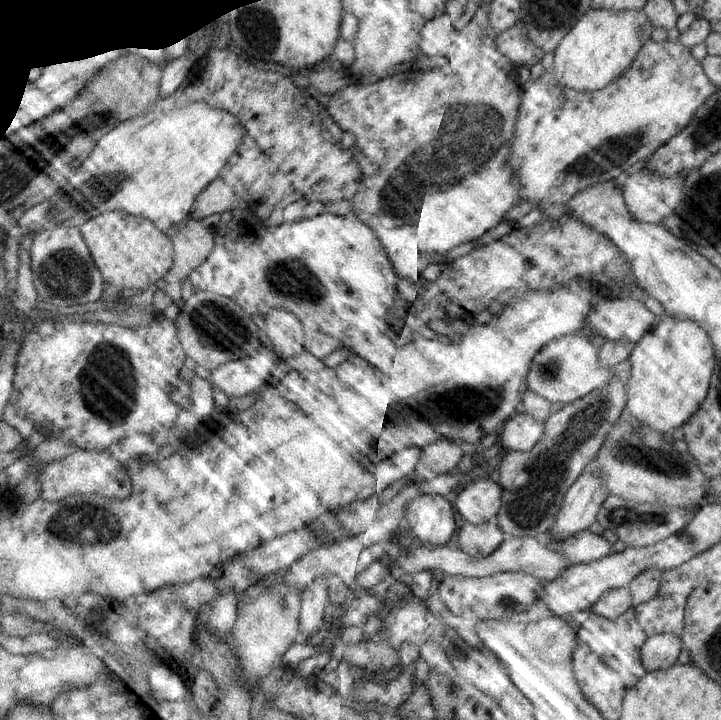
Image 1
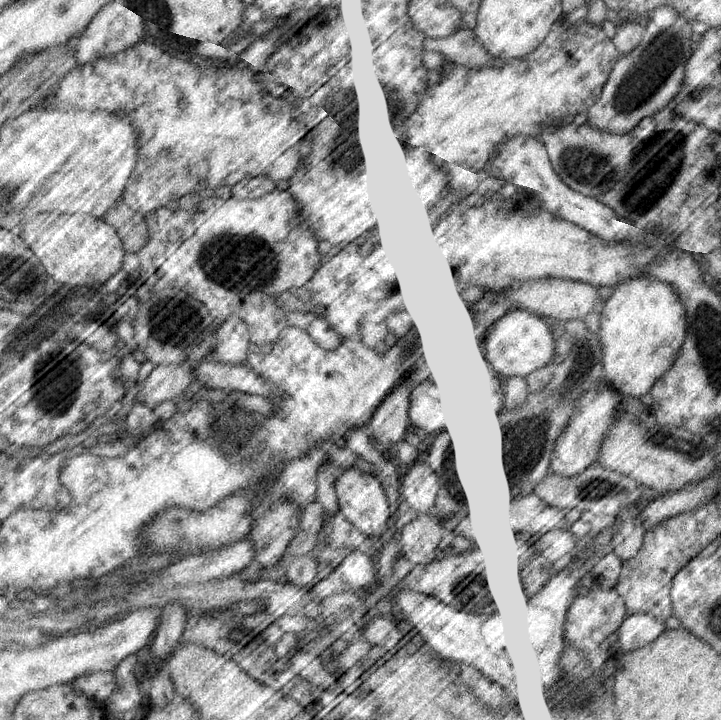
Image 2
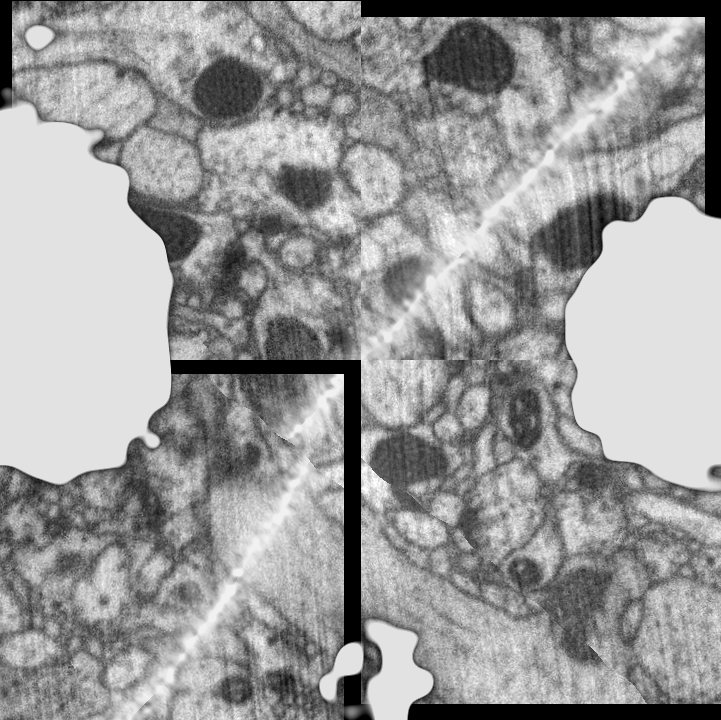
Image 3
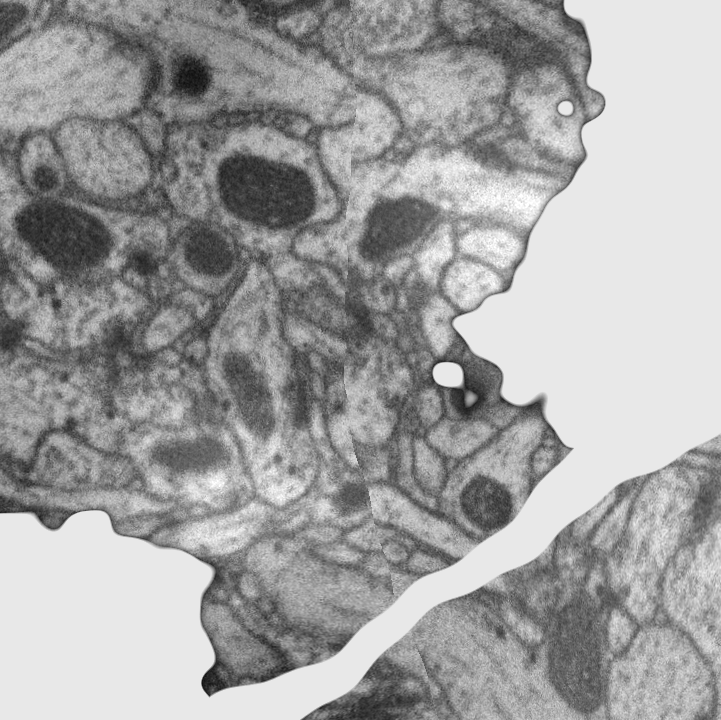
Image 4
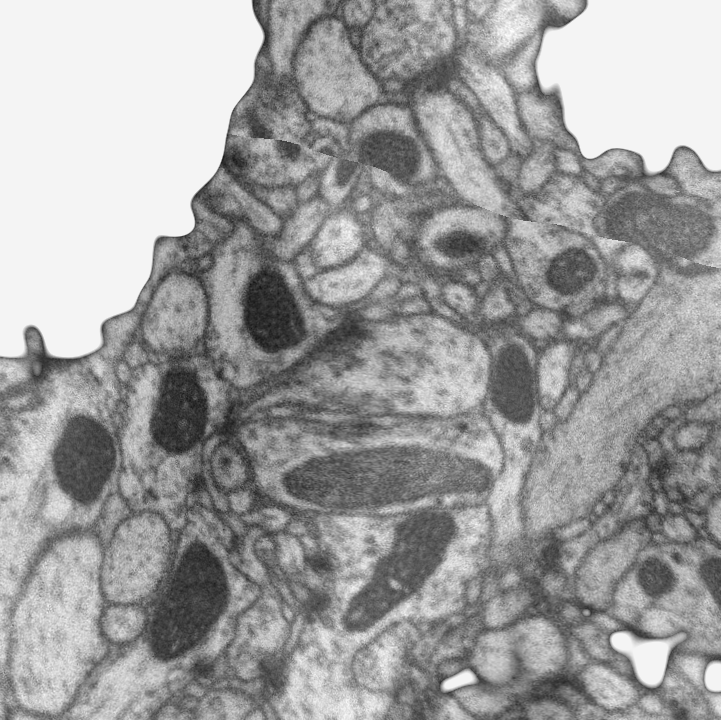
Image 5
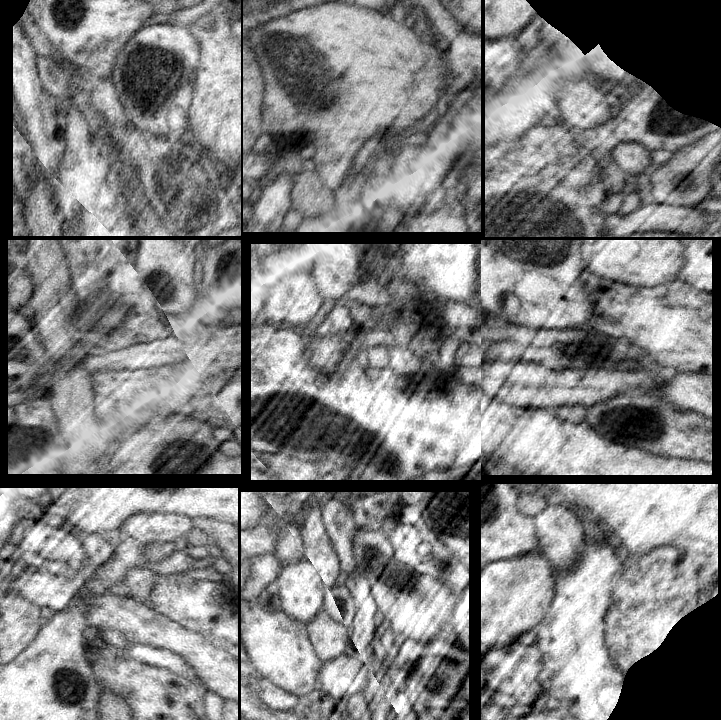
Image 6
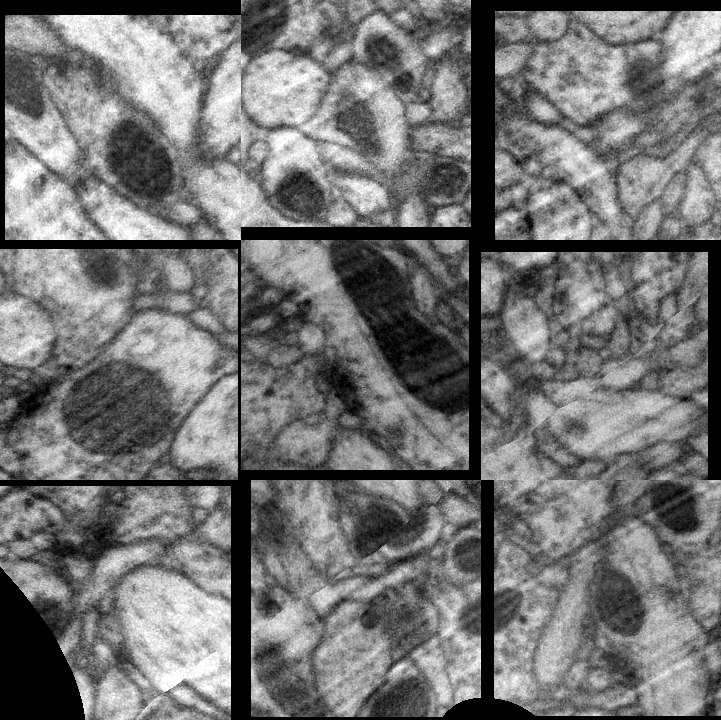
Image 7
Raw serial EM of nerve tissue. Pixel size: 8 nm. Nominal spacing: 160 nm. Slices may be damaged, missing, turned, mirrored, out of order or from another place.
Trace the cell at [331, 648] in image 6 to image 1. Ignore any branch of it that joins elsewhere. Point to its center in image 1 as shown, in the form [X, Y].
[477, 540]

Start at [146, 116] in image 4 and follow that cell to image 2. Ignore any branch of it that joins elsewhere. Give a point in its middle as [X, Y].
[131, 226]

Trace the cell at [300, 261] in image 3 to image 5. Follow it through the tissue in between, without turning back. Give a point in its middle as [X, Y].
[229, 468]

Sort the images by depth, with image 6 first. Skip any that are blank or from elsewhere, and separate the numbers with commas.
6, 7, 1, 2, 4, 5, 3

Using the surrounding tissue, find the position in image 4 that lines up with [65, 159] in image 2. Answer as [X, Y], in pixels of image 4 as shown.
[107, 58]

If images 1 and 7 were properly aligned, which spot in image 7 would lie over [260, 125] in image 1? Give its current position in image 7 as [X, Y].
[138, 577]

